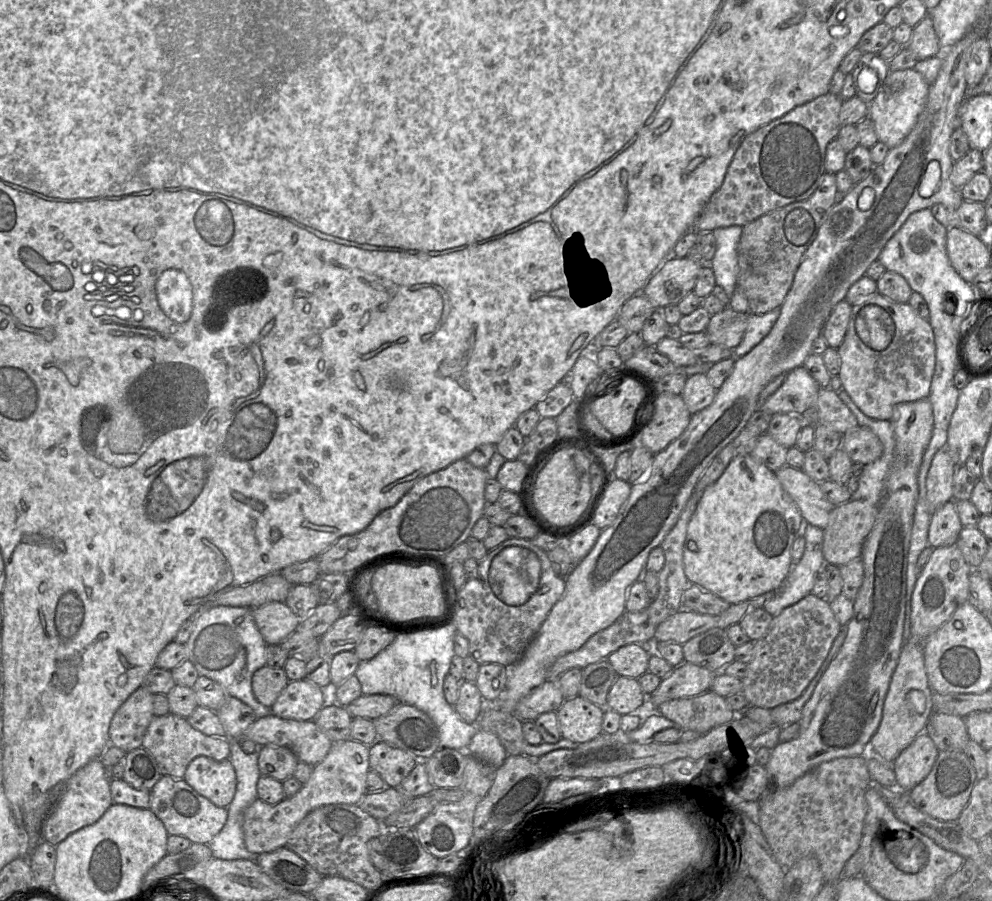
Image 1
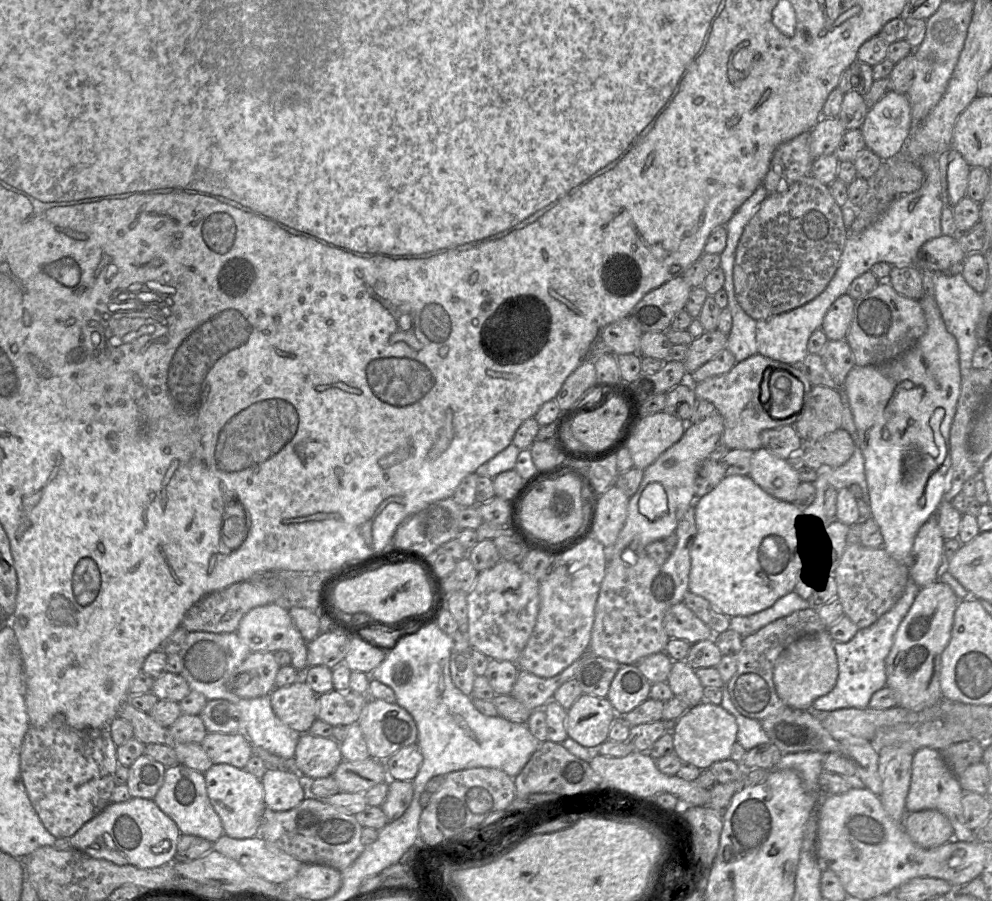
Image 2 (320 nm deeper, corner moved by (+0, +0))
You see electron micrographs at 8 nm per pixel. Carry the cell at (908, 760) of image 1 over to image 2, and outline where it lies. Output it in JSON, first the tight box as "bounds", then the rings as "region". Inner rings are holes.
{"bounds":[905,748,975,842],"region":[[[921,748],[914,752],[911,781],[905,803],[906,812],[937,810],[950,821],[954,839],[961,842],[974,842],[975,835],[967,827],[963,814],[961,803],[963,793],[965,792],[959,785],[958,777],[950,771],[938,750]]]}

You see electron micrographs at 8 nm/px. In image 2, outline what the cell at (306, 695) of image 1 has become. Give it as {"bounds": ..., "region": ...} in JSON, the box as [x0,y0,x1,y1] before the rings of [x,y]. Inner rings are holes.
{"bounds":[270,680,318,734],"region":[[[304,680],[275,687],[270,697],[272,709],[283,723],[301,734],[309,732],[317,720],[318,695]]]}

